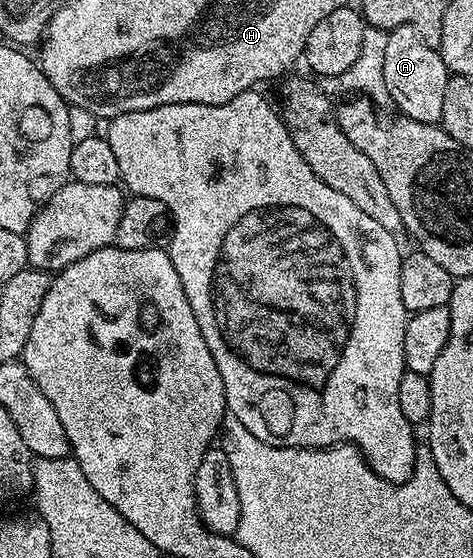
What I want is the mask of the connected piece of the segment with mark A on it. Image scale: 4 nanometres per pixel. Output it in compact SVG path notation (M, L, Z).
M410 26L388 31L387 48L383 48L383 84L385 93L398 106L400 113L416 122L440 123L443 96L450 78L438 47L429 46L419 32Z

